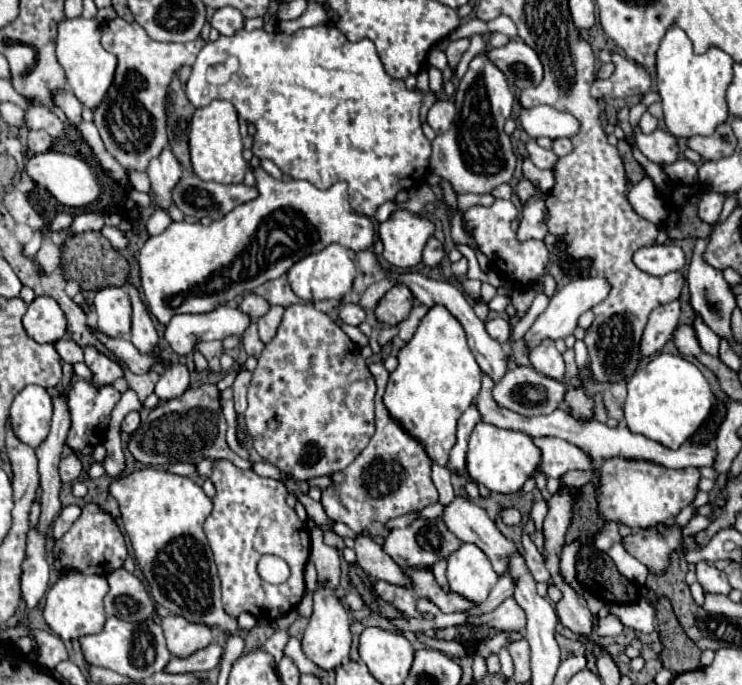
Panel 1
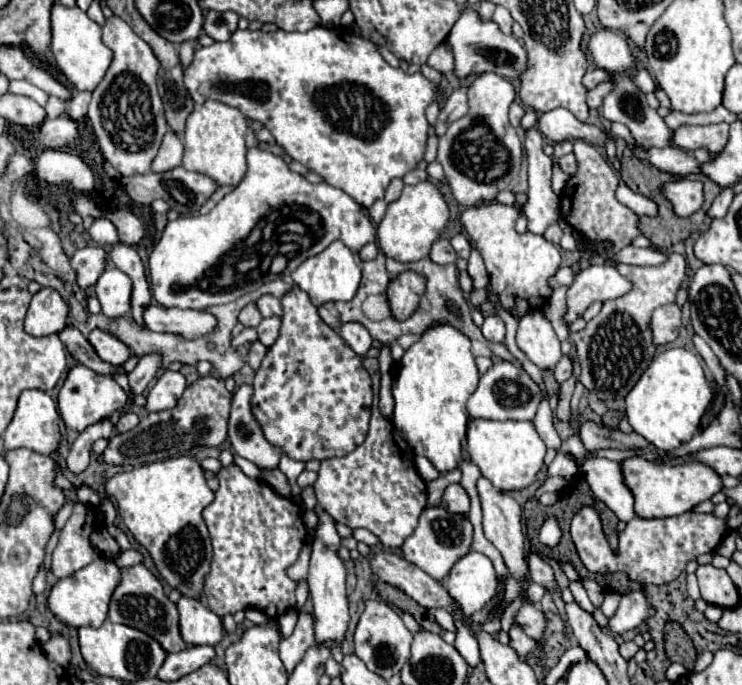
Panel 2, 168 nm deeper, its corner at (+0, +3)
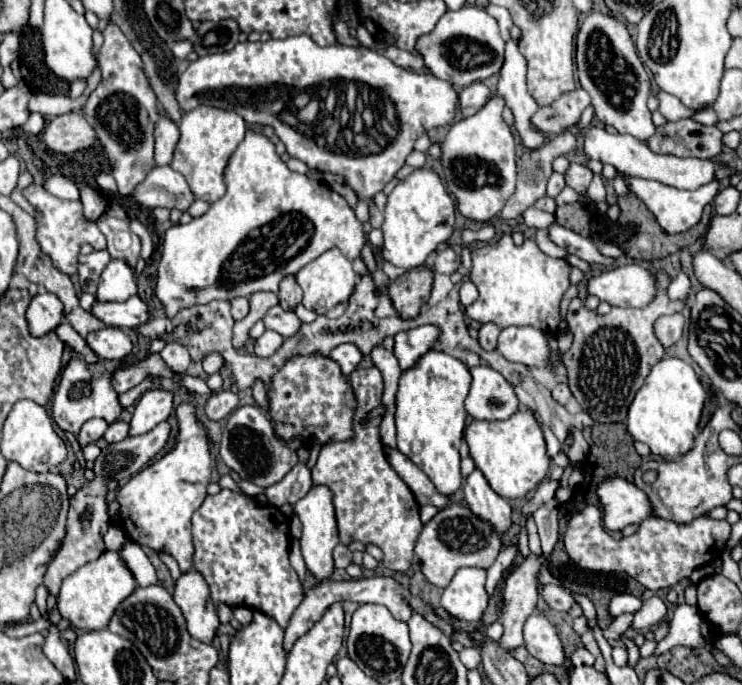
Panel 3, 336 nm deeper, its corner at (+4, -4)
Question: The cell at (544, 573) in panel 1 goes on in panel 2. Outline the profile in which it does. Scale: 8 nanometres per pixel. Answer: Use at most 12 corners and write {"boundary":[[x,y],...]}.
{"boundary":[[537,553],[529,555],[533,583],[547,591],[559,589],[551,565]]}

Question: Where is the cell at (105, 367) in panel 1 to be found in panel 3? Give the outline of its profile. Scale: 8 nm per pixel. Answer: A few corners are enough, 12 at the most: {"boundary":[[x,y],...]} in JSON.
{"boundary":[[121,328],[91,332],[89,348],[105,360],[131,354],[131,338]]}

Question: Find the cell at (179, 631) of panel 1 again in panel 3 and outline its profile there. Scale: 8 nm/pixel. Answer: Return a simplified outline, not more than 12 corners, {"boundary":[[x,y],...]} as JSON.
{"boundary":[[181,574],[173,592],[189,634],[203,644],[219,618],[203,576]]}

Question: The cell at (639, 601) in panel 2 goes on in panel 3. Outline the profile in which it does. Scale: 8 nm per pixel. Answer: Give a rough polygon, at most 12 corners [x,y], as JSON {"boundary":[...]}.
{"boundary":[[661,596],[643,600],[631,628],[651,628],[665,618]]}

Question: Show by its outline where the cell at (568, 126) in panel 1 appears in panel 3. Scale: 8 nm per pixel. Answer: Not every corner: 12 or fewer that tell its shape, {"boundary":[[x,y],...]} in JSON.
{"boundary":[[591,126],[587,158],[633,178],[695,190],[713,160],[655,154],[633,136]]}

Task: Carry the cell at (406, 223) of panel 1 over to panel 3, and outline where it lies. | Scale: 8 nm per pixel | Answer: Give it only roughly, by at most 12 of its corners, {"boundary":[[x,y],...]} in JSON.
{"boundary":[[427,168],[387,198],[383,260],[423,266],[455,226],[455,206]]}

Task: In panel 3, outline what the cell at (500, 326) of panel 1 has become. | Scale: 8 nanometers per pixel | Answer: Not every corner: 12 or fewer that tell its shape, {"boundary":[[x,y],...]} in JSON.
{"boundary":[[495,324],[479,328],[479,344],[483,350],[495,350],[499,328]]}

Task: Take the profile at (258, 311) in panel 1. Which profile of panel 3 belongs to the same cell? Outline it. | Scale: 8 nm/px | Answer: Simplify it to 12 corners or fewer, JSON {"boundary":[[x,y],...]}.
{"boundary":[[279,304],[269,308],[263,322],[287,338],[299,330],[295,312],[285,312]]}

